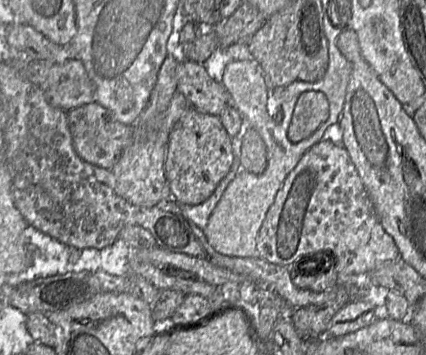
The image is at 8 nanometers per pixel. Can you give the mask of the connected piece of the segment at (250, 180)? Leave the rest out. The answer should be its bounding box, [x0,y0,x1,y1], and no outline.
[202,59,327,257]

